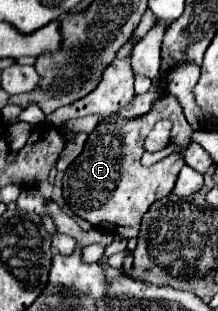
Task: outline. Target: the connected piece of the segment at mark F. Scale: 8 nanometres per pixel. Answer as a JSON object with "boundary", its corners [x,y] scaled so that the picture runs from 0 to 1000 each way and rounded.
{"boundary":[[[757,305],[757,318],[739,318],[739,331],[720,331],[720,344],[702,344],[702,357],[683,357],[683,370],[656,370],[647,383],[592,389],[518,363],[445,402],[445,415],[408,434],[381,492],[307,537],[289,563],[289,633],[344,691],[408,711],[445,736],[482,736],[573,768],[638,756],[647,698],[720,640],[784,621],[812,563],[849,531],[830,524],[821,492],[794,492],[784,505],[693,537],[656,537],[638,524],[656,498],[665,434],[729,383],[775,383],[794,395],[784,460],[812,460],[839,479],[867,473],[867,434],[885,428],[885,415],[858,395],[839,350],[794,305]]]}

